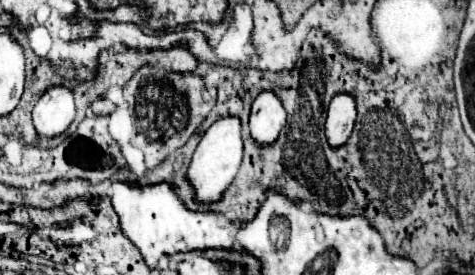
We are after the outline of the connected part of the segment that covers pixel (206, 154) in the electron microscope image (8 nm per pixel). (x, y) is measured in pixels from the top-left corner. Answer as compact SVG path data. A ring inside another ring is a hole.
M227 115L217 119L201 137L193 161L189 165L189 179L197 191L197 199L203 203L211 203L221 199L223 191L231 185L233 177L239 171L241 165L241 155L243 155L243 127L241 119L237 115Z

